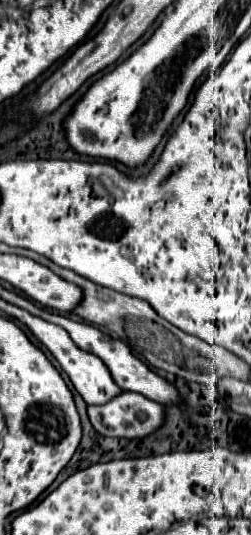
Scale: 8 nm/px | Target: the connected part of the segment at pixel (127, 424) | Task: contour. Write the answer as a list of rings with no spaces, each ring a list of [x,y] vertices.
[[[121,392],[101,406],[87,406],[87,414],[99,434],[115,438],[141,438],[163,422],[163,406],[137,392]]]

